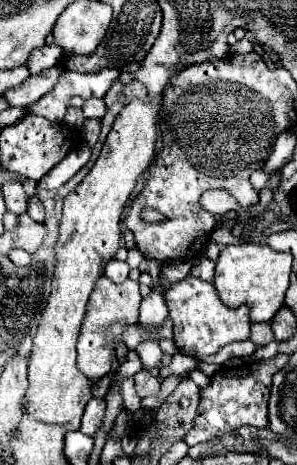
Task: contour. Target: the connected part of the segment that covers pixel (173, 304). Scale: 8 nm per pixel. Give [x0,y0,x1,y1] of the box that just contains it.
[164,275,250,359]

